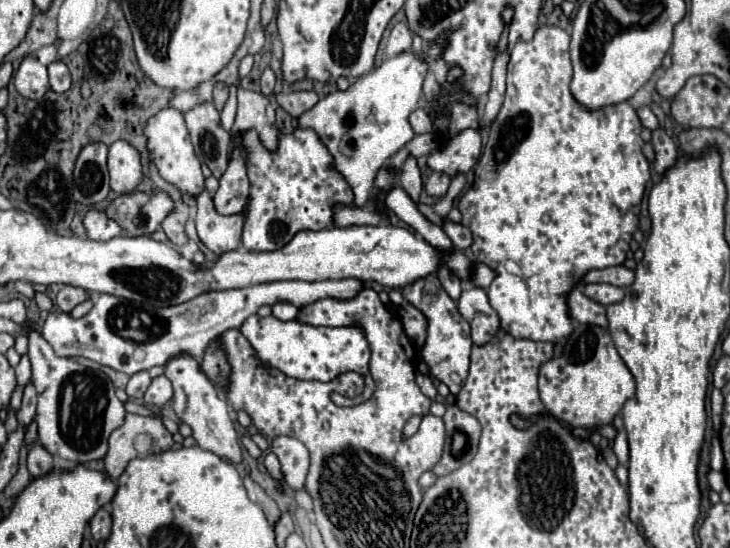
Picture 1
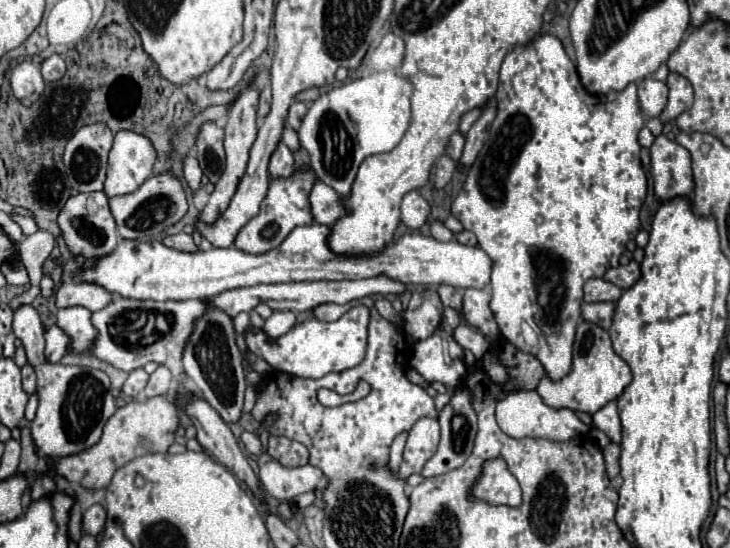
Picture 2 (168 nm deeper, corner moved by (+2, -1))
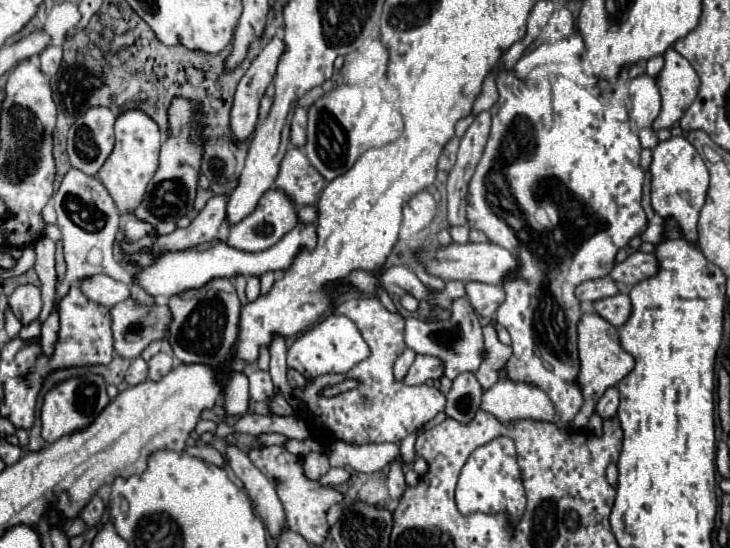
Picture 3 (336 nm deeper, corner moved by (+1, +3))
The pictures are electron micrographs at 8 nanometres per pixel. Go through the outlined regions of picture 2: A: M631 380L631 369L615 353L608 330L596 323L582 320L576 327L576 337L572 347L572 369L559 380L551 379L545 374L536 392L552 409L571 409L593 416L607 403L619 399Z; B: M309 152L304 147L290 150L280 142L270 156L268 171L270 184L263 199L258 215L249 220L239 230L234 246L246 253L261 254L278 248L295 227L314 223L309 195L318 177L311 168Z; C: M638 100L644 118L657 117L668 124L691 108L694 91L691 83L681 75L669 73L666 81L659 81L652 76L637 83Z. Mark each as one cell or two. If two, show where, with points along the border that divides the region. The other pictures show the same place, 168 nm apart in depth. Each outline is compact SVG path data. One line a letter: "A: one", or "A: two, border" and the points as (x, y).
A: one
B: two, border (292, 150), (292, 172), (287, 176), (274, 176), (270, 178)
C: two, border (665, 82), (668, 88), (667, 100), (658, 118)

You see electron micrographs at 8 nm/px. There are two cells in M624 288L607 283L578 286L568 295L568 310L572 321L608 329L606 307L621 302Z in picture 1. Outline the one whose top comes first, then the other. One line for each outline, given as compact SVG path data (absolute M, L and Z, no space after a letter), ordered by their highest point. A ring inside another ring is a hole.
M607 283L585 284L582 286L582 290L588 298L606 307L621 302L625 297L624 288Z
M582 286L574 288L568 295L568 310L572 321L601 326L608 329L606 306L591 300L583 293Z

